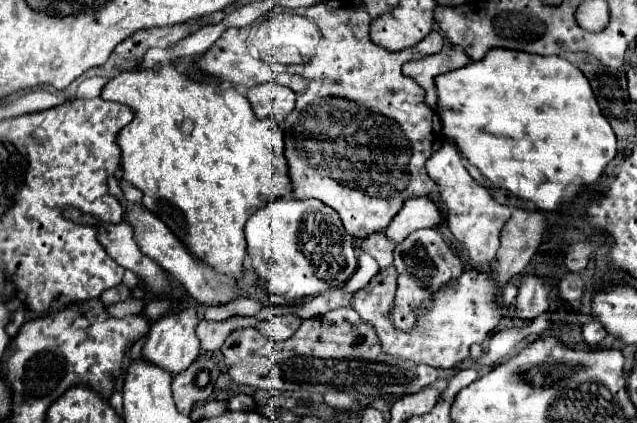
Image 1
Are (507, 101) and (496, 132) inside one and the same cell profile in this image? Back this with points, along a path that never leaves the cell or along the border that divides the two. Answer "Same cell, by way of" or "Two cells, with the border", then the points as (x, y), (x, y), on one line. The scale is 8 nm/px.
Same cell, by way of (503, 117)

